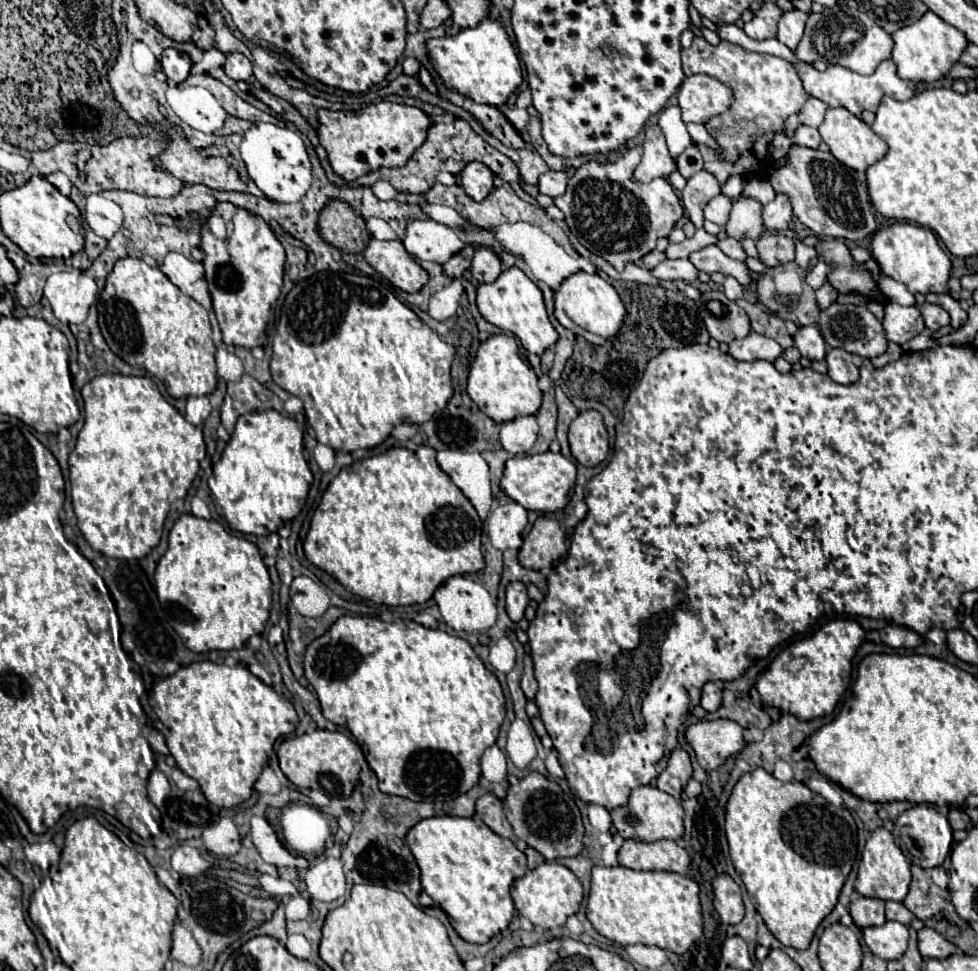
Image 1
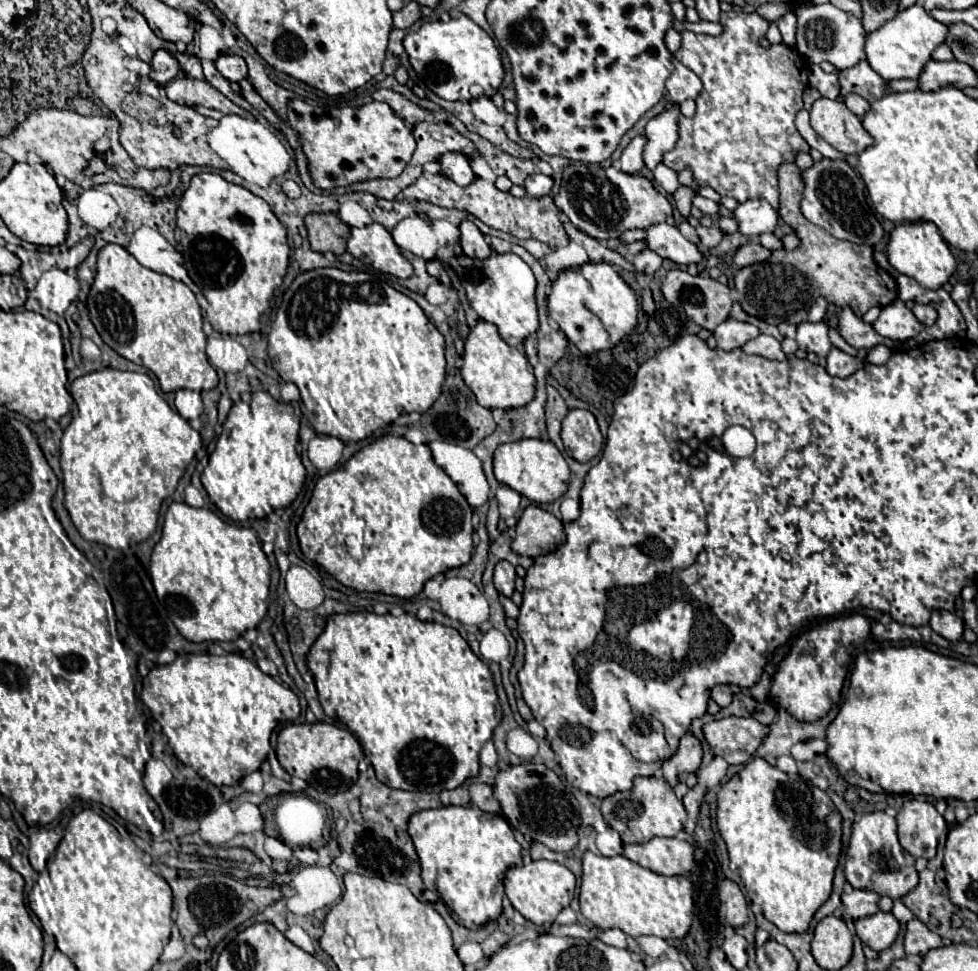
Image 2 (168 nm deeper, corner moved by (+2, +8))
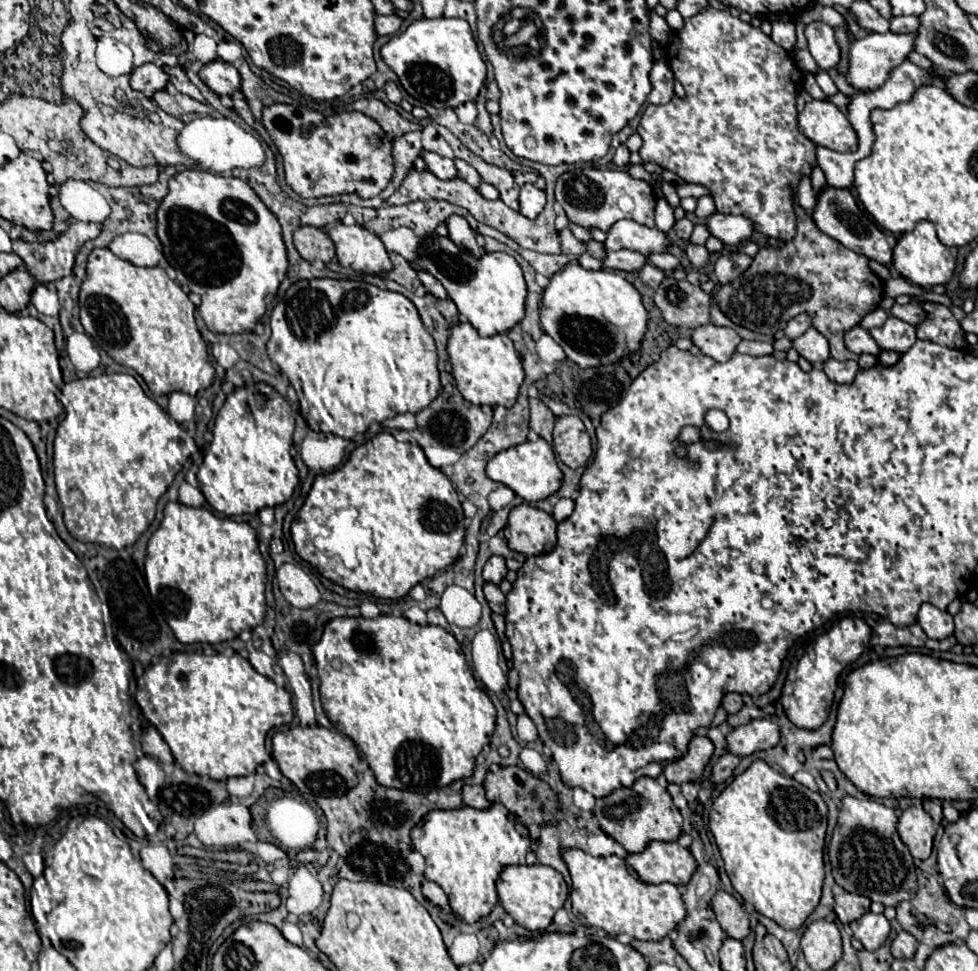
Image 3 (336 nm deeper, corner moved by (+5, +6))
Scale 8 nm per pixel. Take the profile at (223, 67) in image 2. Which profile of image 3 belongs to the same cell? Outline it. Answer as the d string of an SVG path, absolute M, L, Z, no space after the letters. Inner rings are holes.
M213 60L205 64L199 72L203 82L217 92L219 96L223 94L233 94L241 86L241 76L233 64L227 64L223 60Z

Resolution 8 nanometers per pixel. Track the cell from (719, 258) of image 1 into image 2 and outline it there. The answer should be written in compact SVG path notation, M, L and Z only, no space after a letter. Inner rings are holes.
M666 222L652 224L646 230L646 248L656 252L658 256L672 260L676 264L698 264L702 260L702 252L696 244L688 242L676 226L670 226Z

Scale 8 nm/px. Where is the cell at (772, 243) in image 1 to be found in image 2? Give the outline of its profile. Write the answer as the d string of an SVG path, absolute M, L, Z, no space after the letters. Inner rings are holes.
M748 242L736 250L736 254L732 256L732 266L738 270L738 268L744 268L744 266L750 266L756 262L764 262L768 258L770 258L770 250L766 250L758 242L754 242L754 244Z

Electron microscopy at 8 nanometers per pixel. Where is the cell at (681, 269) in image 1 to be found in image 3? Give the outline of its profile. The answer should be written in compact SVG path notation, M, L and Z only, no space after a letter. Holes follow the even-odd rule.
M617 250L617 252L607 252L607 258L603 260L603 264L613 270L639 272L647 264L647 258L633 250Z

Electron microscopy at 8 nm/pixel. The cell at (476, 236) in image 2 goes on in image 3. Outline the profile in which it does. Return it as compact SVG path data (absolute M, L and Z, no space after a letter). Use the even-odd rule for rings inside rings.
M451 216L447 220L447 228L449 228L449 238L453 240L453 244L457 244L461 248L467 248L475 256L483 256L485 254L485 250L475 240L477 234L471 230L469 222L463 216Z

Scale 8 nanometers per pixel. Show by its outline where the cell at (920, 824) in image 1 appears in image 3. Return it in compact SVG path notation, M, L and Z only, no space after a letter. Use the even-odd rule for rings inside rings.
M909 806L907 810L903 810L903 814L899 816L897 832L899 832L903 844L913 854L913 858L925 860L931 856L937 826L923 808Z

